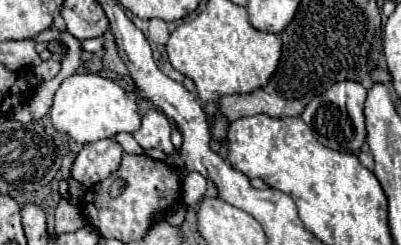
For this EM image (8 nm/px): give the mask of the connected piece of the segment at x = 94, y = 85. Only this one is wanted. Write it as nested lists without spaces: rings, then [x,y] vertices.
[[[75,73],[67,77],[53,95],[49,115],[57,131],[69,135],[73,141],[81,145],[105,137],[115,137],[117,133],[135,133],[141,125],[137,95],[127,93],[113,79],[95,73]]]

